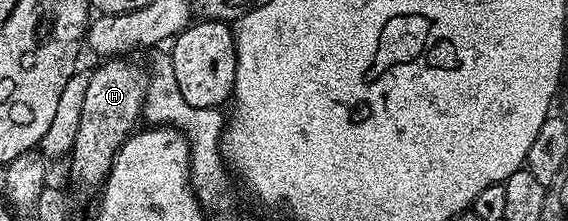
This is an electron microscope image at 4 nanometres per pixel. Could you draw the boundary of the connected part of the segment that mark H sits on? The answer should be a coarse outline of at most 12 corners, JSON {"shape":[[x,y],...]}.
{"shape":[[134,59],[90,74],[70,177],[105,182],[143,116],[151,74]]}

